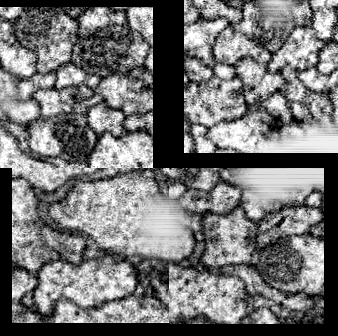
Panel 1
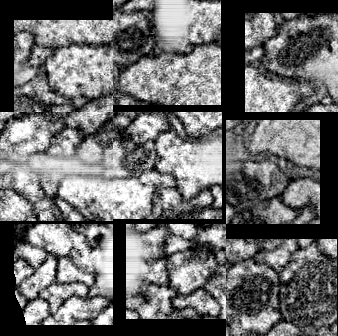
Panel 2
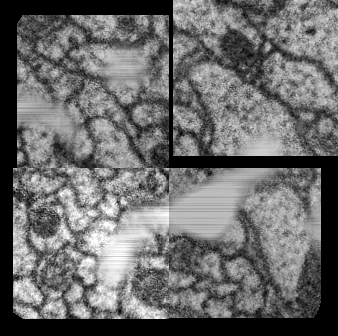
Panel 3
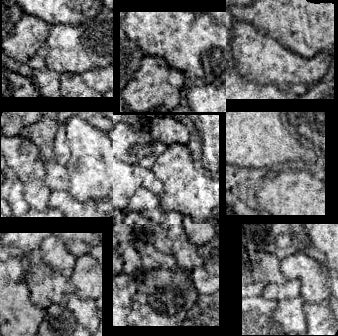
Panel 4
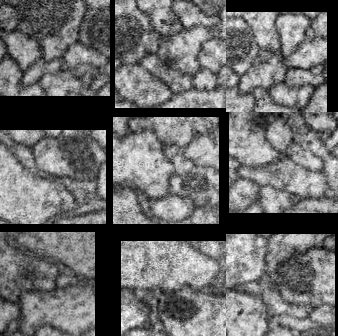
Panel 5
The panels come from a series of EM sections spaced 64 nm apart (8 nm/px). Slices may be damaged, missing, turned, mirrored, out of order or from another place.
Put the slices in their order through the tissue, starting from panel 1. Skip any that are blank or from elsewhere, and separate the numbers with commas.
1, 5, 3, 2, 4

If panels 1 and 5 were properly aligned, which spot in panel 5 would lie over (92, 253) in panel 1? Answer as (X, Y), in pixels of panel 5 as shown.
(69, 279)

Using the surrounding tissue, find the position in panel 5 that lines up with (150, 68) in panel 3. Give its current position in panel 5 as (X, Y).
(256, 254)

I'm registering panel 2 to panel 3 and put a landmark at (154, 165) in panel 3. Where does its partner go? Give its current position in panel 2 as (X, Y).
(131, 173)

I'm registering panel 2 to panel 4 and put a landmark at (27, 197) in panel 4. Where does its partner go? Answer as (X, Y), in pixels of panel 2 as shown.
(86, 268)

